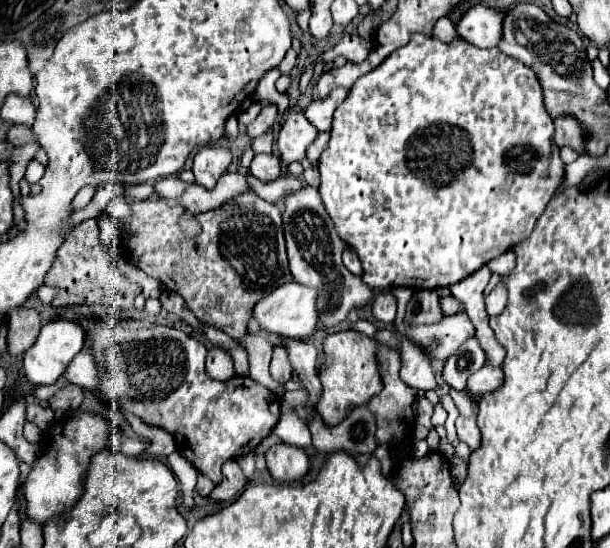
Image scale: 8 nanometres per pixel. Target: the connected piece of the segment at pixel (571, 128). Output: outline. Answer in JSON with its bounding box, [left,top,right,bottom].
[554,117,584,151]

